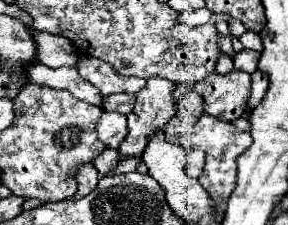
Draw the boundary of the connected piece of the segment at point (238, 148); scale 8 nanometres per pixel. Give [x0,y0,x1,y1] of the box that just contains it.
[192,114,252,202]

